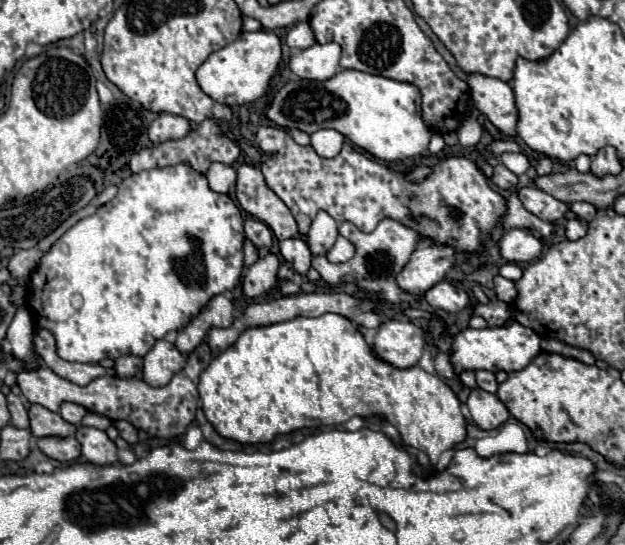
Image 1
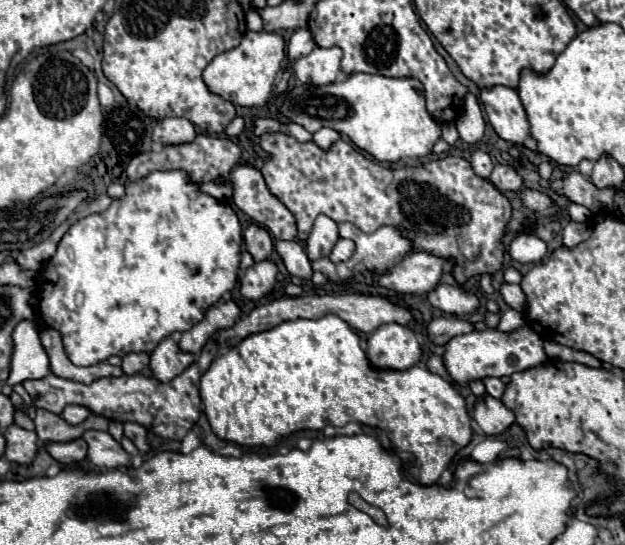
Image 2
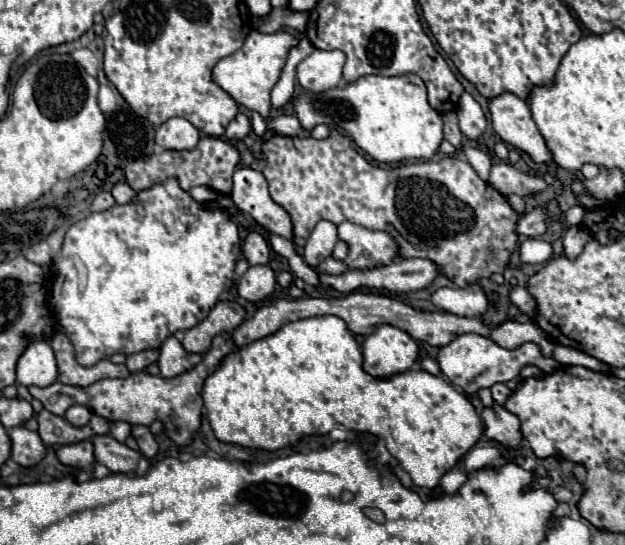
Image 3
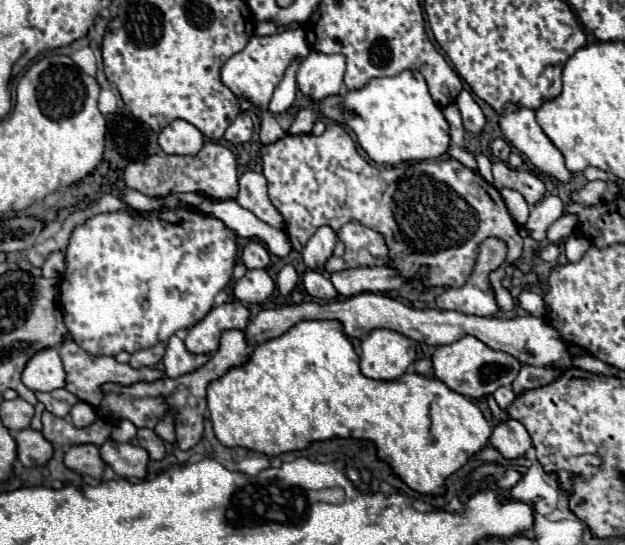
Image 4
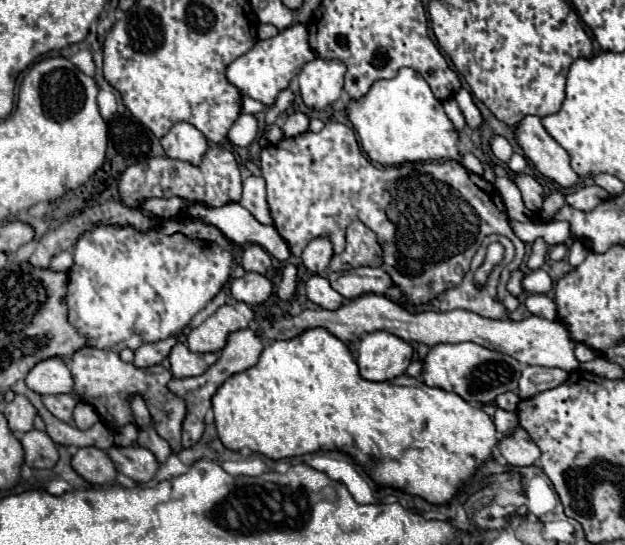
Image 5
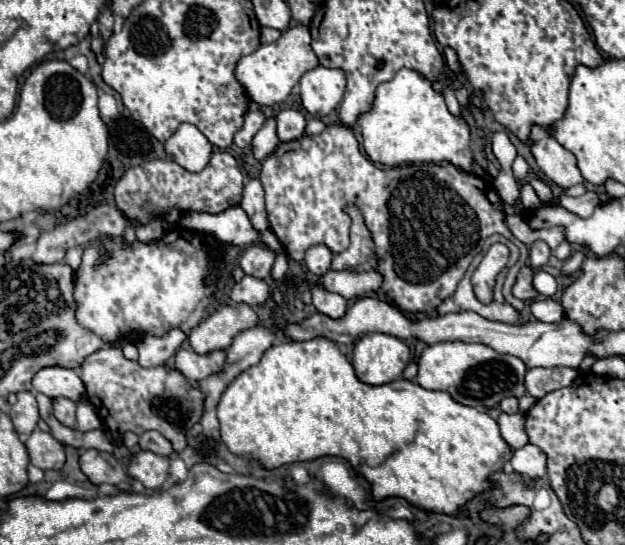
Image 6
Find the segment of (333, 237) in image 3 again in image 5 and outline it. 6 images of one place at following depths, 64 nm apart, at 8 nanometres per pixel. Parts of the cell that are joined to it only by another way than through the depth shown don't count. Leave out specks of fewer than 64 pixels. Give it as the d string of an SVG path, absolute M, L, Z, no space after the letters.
M326 236L314 238L302 252L302 262L312 274L328 272L330 260L332 260L332 244Z

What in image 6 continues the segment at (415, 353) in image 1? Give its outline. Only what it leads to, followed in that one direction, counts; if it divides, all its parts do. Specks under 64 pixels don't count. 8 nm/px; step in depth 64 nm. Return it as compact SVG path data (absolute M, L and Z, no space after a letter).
M364 334L356 346L352 364L366 384L388 384L402 376L410 362L410 348L390 334Z

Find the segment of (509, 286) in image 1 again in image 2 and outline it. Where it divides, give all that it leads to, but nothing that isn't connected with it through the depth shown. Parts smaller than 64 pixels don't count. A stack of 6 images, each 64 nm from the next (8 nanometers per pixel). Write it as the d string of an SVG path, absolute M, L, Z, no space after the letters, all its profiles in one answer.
M502 284L500 286L500 296L502 296L502 300L510 306L510 308L514 308L514 310L520 310L520 312L524 312L524 292L522 292L522 288L518 286L518 284Z

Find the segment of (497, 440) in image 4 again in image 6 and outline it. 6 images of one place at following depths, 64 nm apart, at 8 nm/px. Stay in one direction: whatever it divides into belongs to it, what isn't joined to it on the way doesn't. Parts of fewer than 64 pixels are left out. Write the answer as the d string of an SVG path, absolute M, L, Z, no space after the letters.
M530 442L522 448L512 448L510 464L516 472L524 476L524 482L528 486L534 486L538 478L546 476L546 454Z

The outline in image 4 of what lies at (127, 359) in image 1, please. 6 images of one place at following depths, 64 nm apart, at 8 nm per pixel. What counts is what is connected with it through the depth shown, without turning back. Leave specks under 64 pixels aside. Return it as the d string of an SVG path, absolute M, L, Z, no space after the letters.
M156 344L156 346L152 346L152 348L134 352L132 358L130 358L130 366L132 366L132 368L144 368L144 366L150 366L150 368L152 368L154 364L158 364L158 362L162 360L164 348L166 348L164 344Z

